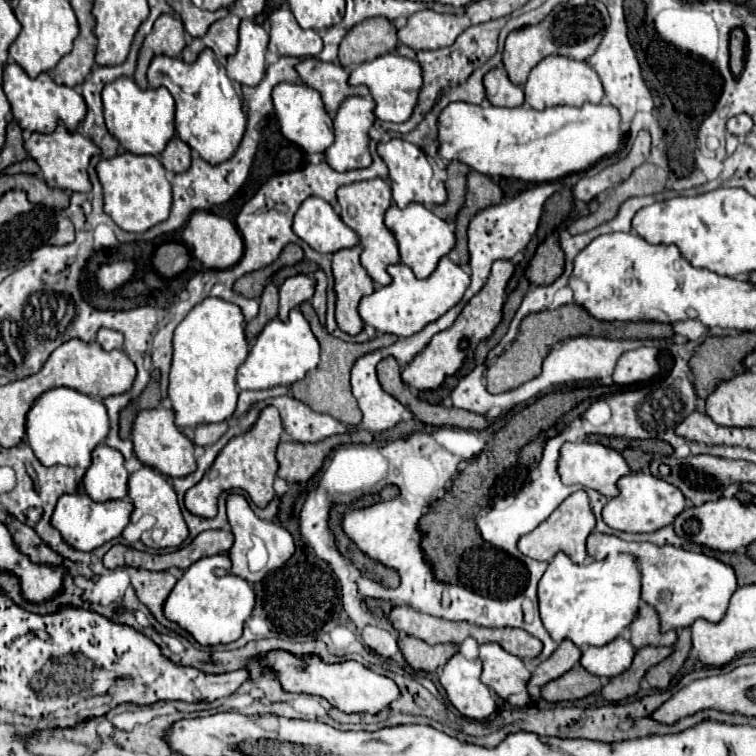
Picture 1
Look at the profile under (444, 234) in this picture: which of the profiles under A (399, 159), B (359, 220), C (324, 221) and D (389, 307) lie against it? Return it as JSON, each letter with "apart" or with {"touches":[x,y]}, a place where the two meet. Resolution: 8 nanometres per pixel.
{"A":{"touches":[411,202]},"B":{"touches":[391,232]},"C":"apart","D":{"touches":[426,276]}}

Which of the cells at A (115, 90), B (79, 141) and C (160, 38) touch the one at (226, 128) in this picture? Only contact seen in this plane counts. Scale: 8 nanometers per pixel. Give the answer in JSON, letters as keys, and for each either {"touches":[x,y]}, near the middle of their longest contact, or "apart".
{"A":{"touches":[175,103]},"B":"apart","C":{"touches":[151,61]}}

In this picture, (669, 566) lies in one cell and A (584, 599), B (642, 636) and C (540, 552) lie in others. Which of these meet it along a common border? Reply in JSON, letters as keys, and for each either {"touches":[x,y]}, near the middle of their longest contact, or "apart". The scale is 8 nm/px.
{"A":{"touches":[637,564]},"B":{"touches":[658,618]},"C":{"touches":[586,543]}}

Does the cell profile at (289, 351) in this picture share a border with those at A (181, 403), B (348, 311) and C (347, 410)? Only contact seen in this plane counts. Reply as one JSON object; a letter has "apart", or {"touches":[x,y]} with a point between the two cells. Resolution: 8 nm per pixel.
{"A":{"touches":[239,366]},"B":"apart","C":{"touches":[317,342]}}

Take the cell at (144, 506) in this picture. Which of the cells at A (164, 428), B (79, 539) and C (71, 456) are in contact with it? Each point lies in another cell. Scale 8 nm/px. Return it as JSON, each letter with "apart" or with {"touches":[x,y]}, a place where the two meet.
{"A":{"touches":[157,470]},"B":{"touches":[133,507]},"C":"apart"}

